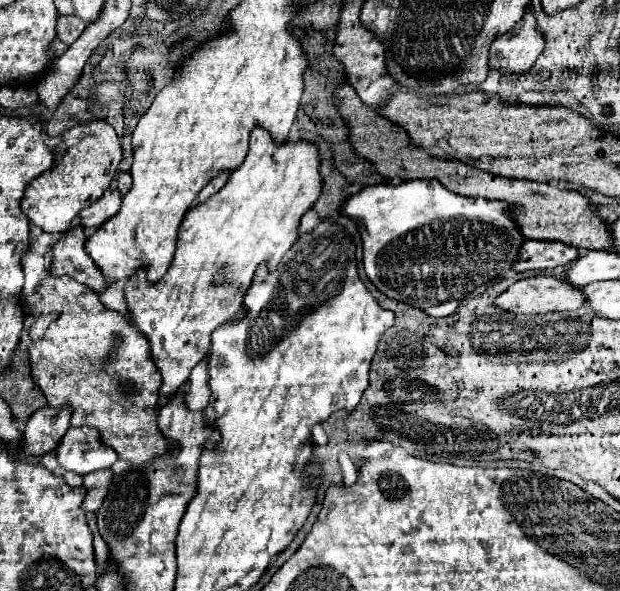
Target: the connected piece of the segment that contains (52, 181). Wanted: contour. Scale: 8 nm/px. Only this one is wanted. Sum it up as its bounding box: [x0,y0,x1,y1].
[22,120,122,234]

